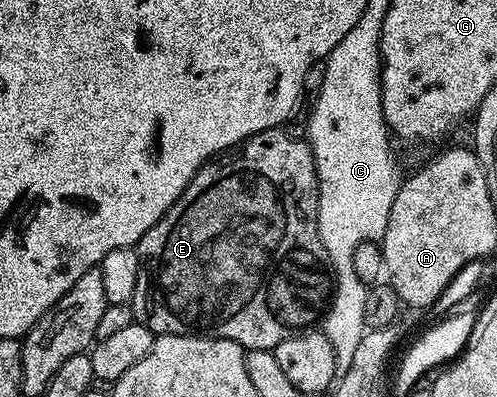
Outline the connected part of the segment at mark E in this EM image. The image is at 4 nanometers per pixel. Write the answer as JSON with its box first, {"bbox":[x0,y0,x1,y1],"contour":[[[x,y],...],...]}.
{"bbox":[134,127,334,351],"contour":[[[277,127],[267,129],[253,137],[247,137],[239,145],[221,153],[218,157],[213,157],[197,171],[194,179],[184,190],[182,195],[142,235],[142,239],[134,247],[139,253],[142,262],[143,272],[152,280],[154,288],[160,292],[160,297],[152,301],[152,314],[146,318],[146,324],[153,334],[173,333],[174,335],[199,335],[201,337],[221,337],[230,339],[238,343],[245,351],[249,349],[271,349],[275,350],[278,343],[282,343],[286,338],[293,336],[301,327],[312,327],[316,321],[316,313],[323,314],[326,306],[331,302],[334,292],[334,277],[330,272],[330,262],[328,252],[324,249],[324,244],[320,238],[320,232],[316,226],[316,204],[320,202],[320,184],[316,174],[316,160],[312,154],[312,147],[307,140],[291,137],[287,133],[287,128]]]}

